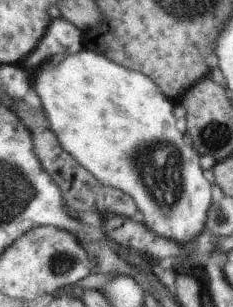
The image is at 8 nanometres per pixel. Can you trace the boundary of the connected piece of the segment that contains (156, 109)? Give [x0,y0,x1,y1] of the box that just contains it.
[35,51,211,244]

